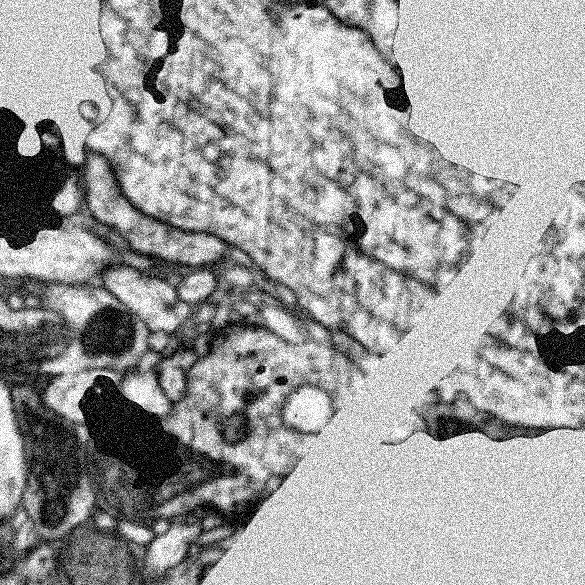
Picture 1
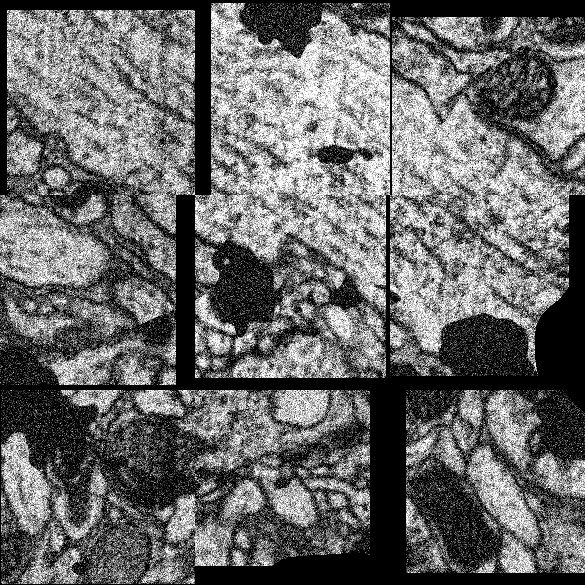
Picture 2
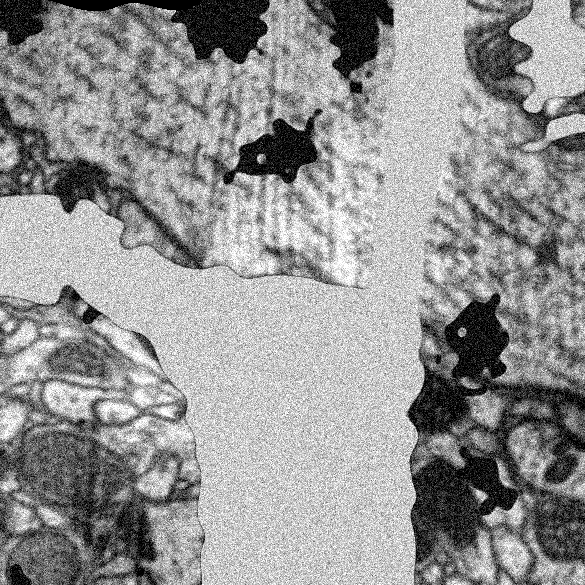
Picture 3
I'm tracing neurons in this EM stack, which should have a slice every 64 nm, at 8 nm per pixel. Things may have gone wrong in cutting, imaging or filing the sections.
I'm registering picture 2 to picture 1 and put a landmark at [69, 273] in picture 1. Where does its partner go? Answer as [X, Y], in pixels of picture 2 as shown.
[92, 284]

